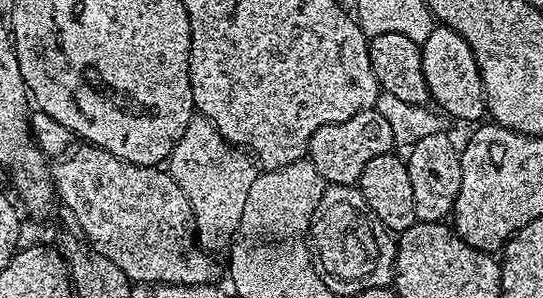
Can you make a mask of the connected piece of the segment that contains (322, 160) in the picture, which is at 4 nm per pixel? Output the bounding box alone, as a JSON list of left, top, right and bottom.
[307,109,396,186]

